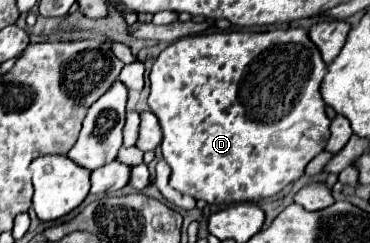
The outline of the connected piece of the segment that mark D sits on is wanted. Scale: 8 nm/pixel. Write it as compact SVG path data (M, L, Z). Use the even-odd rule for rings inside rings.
M288 28L288 30L270 30L270 32L214 32L214 34L196 34L196 36L186 36L170 44L162 54L156 58L152 70L150 70L150 96L148 96L148 106L150 110L158 116L160 126L164 130L164 140L162 140L162 154L164 160L168 158L168 166L172 170L170 174L170 186L182 194L190 194L196 200L204 200L208 204L224 206L232 202L248 202L248 200L260 200L266 196L278 194L284 186L290 182L298 180L304 174L306 164L318 156L326 140L330 138L330 118L326 116L324 100L320 94L322 80L326 76L326 62L322 60L322 54L310 40L308 32L304 28Z

